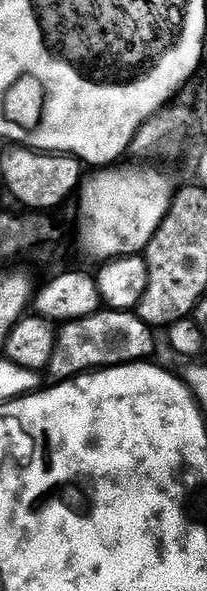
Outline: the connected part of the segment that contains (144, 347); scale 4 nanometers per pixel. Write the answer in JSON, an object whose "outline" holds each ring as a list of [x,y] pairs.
{"outline":[[[99,310],[94,316],[82,320],[71,320],[60,325],[57,333],[57,345],[47,369],[54,381],[71,380],[78,374],[84,374],[102,368],[116,368],[118,364],[136,364],[150,359],[153,352],[154,329],[140,319],[134,311],[114,312]]]}

